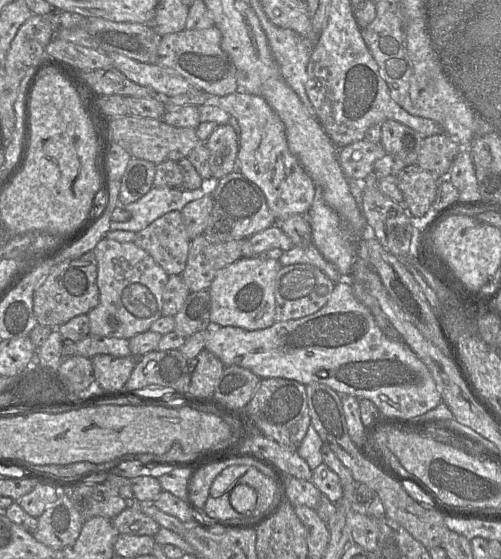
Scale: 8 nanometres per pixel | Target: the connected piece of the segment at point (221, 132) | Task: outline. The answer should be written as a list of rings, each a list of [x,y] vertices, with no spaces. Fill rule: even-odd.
[[[229,123],[218,125],[205,145],[209,151],[209,166],[214,178],[219,180],[238,167],[238,134]]]

